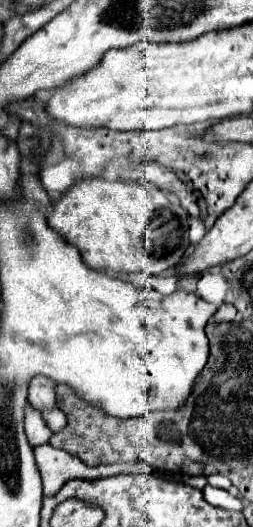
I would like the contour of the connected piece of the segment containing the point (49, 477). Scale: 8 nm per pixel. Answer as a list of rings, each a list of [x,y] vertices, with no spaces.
[[[48,443],[34,447],[34,457],[40,469],[42,481],[44,481],[44,497],[56,495],[66,481],[76,479],[76,477],[100,479],[100,477],[120,475],[120,473],[150,473],[152,471],[144,463],[116,463],[116,465],[88,467],[78,457],[56,451]]]

